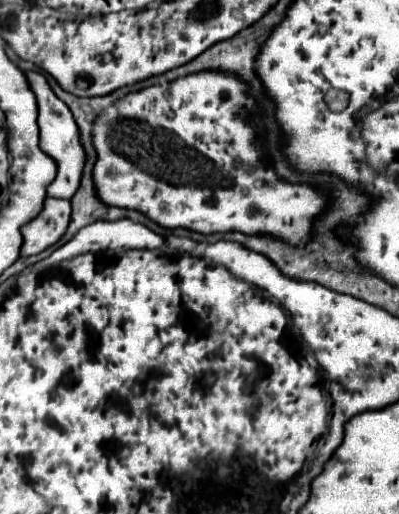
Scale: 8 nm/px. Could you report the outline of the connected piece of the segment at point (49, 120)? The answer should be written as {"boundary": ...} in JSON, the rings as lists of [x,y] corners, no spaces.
{"boundary":[[[27,71],[25,75],[29,79],[29,85],[31,85],[33,93],[37,95],[41,149],[57,161],[57,177],[49,185],[47,195],[49,197],[61,197],[61,199],[71,199],[75,195],[75,191],[79,189],[79,185],[81,185],[83,167],[85,167],[85,161],[87,161],[87,153],[83,149],[81,137],[79,137],[79,127],[75,125],[75,119],[71,117],[71,111],[67,109],[67,105],[63,105],[63,101],[59,101],[59,97],[55,97],[47,79],[39,71]]]}

